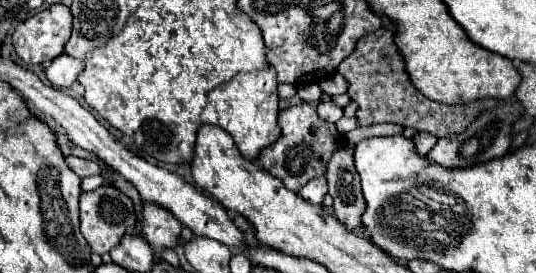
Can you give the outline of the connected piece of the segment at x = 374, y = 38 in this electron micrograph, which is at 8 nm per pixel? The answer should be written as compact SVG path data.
M381 27L379 31L361 37L355 51L339 65L337 71L347 79L347 93L359 105L355 117L359 119L361 127L375 123L395 123L401 127L411 127L419 133L427 131L437 139L443 139L465 131L465 127L469 127L469 123L473 123L483 111L498 105L495 99L482 99L463 105L441 105L423 97L413 87L403 57L393 51L393 31L389 27Z

